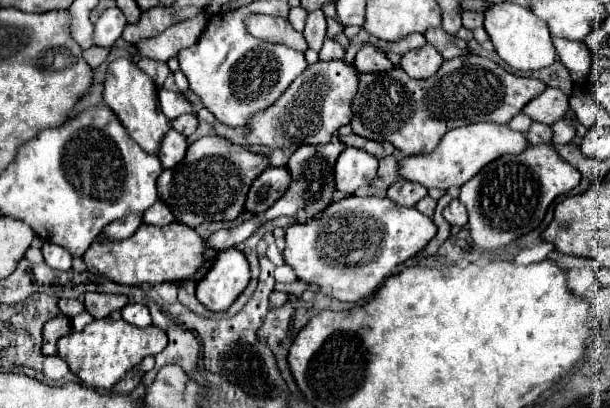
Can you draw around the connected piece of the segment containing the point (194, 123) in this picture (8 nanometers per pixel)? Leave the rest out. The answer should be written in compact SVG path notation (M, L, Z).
M182 114L182 116L174 118L170 124L172 124L172 128L178 130L180 134L190 136L190 134L198 128L198 118L196 118L196 114Z

